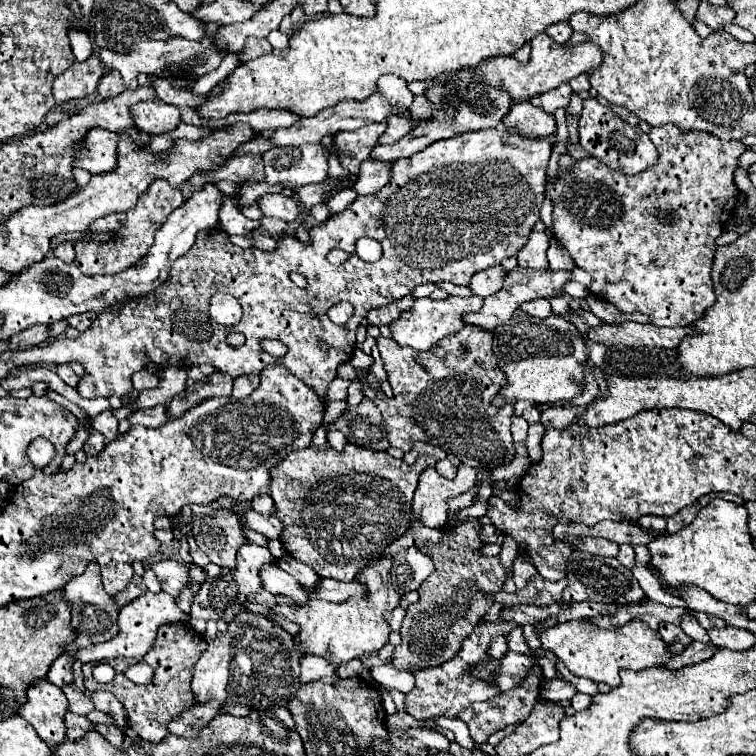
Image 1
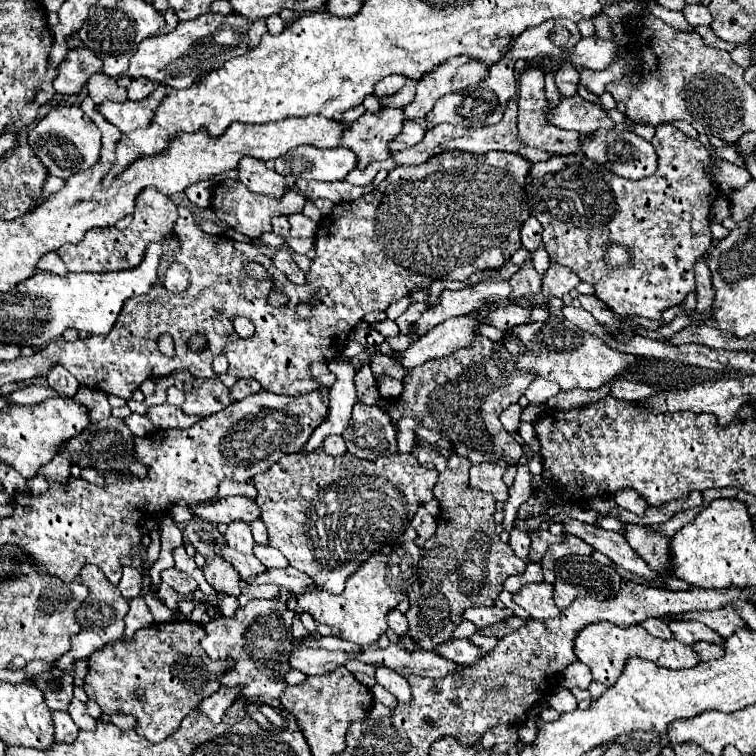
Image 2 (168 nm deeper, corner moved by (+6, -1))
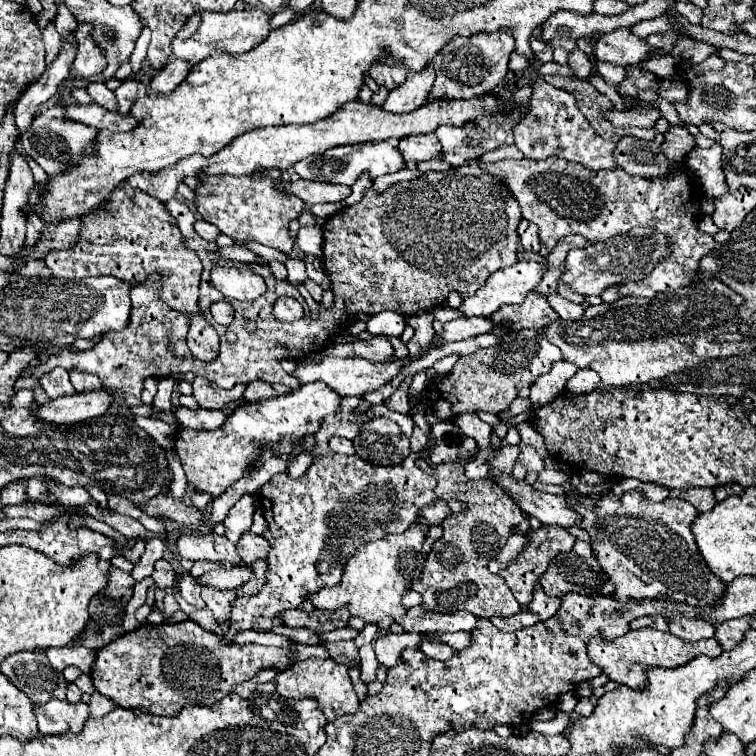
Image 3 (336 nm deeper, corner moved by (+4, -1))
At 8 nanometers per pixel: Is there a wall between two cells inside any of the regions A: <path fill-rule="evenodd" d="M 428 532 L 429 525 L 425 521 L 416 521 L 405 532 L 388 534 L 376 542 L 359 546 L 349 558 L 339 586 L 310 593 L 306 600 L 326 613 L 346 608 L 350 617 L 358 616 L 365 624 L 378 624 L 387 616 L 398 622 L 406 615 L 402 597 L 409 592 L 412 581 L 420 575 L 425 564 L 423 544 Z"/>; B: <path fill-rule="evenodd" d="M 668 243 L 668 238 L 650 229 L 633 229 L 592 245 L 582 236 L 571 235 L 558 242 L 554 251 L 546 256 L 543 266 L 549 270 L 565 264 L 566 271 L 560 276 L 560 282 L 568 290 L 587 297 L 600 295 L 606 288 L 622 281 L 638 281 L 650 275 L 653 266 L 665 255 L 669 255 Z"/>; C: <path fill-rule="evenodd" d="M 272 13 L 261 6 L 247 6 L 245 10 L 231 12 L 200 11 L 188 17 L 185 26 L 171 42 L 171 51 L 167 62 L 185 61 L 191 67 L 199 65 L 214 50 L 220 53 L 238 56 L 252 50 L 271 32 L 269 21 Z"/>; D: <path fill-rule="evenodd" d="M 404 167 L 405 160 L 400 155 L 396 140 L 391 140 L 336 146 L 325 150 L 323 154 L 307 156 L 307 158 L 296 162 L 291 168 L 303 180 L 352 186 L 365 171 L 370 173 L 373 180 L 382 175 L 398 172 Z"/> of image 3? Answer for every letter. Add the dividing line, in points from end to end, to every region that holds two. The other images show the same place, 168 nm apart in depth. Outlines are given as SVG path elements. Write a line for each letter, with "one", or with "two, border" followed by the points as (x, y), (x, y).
A: one
B: two, border (591, 245), (572, 247), (565, 256), (565, 263)
C: one
D: one

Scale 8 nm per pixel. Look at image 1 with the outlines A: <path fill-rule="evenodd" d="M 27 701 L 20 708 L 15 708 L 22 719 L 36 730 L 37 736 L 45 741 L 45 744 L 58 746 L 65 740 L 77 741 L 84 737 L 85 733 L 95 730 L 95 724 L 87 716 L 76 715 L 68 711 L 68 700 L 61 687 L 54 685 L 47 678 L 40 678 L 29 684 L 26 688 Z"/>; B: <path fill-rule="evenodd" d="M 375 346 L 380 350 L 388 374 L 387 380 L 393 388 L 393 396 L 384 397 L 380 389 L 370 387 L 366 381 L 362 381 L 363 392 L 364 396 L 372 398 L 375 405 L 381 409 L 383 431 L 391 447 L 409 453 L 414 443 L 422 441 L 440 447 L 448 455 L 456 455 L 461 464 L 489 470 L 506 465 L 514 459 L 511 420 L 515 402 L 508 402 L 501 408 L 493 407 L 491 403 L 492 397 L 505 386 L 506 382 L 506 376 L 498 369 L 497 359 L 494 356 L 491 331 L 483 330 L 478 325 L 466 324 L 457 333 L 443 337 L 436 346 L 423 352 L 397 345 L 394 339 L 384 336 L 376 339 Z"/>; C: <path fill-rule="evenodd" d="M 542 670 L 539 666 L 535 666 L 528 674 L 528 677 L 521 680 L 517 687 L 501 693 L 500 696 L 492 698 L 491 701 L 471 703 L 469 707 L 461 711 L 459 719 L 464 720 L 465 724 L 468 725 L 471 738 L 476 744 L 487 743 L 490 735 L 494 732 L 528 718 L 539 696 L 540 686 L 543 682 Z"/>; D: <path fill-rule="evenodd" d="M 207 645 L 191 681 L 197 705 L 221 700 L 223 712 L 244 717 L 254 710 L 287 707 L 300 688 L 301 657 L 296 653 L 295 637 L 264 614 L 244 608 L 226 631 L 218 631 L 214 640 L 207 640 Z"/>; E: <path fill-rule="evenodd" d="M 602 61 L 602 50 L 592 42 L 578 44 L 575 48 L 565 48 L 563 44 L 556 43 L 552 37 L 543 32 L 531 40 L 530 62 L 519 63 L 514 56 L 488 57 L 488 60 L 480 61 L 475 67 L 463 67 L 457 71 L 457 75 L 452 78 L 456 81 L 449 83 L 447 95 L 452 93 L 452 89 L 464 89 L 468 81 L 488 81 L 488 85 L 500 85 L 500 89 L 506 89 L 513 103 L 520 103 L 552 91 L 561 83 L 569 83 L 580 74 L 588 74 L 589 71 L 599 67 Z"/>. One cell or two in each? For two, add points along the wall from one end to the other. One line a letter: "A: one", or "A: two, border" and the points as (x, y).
A: two, border (67, 710), (63, 716), (66, 729), (65, 739)
B: one
C: one
D: one
E: one

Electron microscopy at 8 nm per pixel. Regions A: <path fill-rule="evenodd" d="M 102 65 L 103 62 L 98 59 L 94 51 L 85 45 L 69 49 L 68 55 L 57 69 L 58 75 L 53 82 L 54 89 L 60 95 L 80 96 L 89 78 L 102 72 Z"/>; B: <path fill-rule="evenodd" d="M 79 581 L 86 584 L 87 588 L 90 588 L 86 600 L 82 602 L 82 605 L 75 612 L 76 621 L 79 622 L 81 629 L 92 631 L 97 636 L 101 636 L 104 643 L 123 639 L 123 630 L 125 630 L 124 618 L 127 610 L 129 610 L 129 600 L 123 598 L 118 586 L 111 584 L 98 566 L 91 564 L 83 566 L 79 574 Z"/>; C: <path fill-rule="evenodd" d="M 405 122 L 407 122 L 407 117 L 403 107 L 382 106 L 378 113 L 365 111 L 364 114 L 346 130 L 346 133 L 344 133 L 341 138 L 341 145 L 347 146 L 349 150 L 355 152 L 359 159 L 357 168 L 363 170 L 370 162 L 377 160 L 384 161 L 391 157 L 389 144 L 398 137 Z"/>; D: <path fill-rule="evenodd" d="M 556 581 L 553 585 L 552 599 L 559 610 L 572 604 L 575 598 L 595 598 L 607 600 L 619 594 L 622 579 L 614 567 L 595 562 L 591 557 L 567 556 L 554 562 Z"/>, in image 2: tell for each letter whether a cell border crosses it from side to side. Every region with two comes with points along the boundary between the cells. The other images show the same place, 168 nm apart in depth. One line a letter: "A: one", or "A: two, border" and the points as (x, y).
A: one
B: one
C: one
D: one

